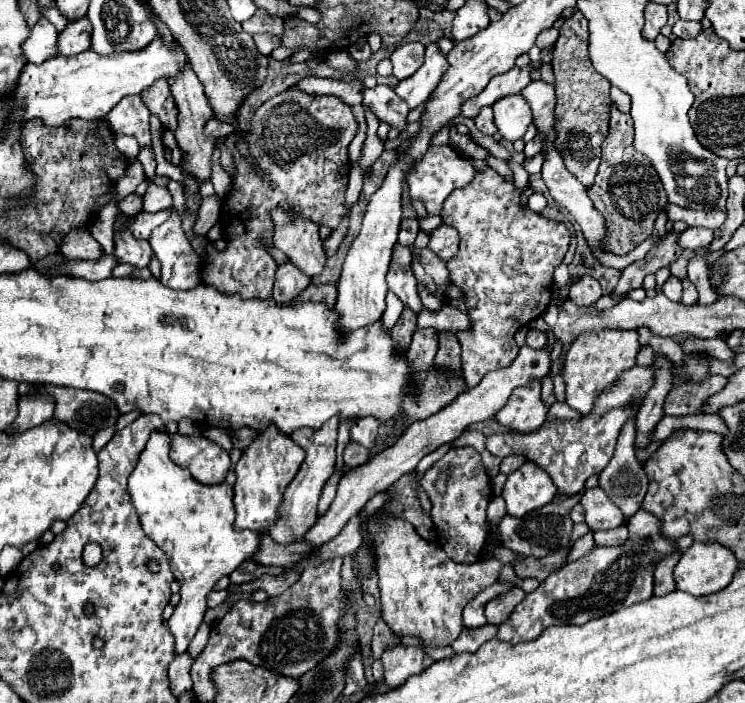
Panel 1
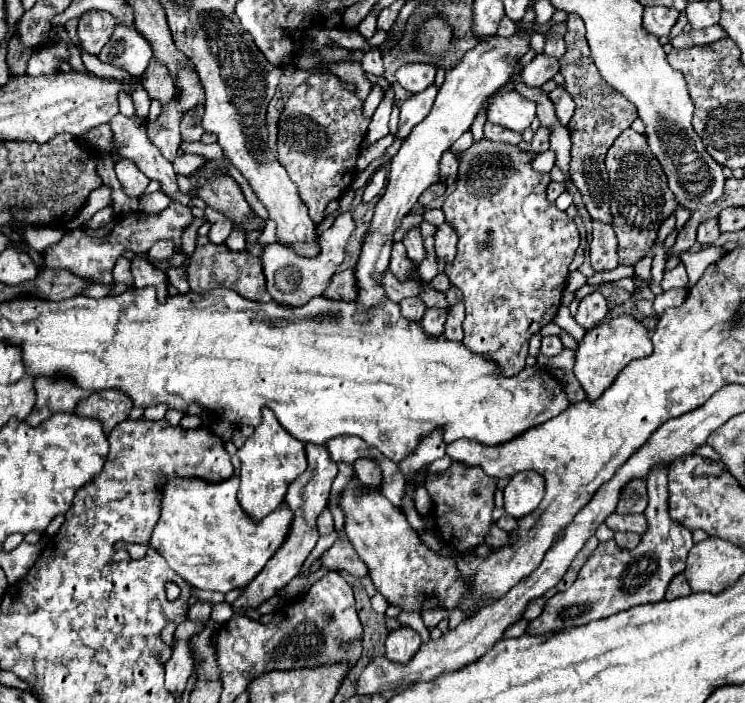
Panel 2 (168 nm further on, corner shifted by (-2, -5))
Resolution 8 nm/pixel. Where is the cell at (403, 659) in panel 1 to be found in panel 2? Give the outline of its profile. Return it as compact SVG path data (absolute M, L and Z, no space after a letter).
M401 627L389 633L385 641L385 657L393 663L405 665L413 659L413 655L419 651L421 637L411 627Z

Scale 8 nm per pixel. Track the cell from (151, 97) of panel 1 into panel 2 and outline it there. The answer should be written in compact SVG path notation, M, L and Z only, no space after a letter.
M151 59L149 67L145 69L143 75L145 75L143 87L151 99L157 99L161 105L165 105L173 99L173 93L175 93L173 79L169 77L167 69L161 63L157 63L157 59Z

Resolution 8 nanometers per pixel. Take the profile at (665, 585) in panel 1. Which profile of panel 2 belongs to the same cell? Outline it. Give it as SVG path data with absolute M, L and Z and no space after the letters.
M683 573L675 575L667 587L667 593L665 593L665 599L677 599L677 597L685 597L685 595L691 595L691 589L683 577Z

